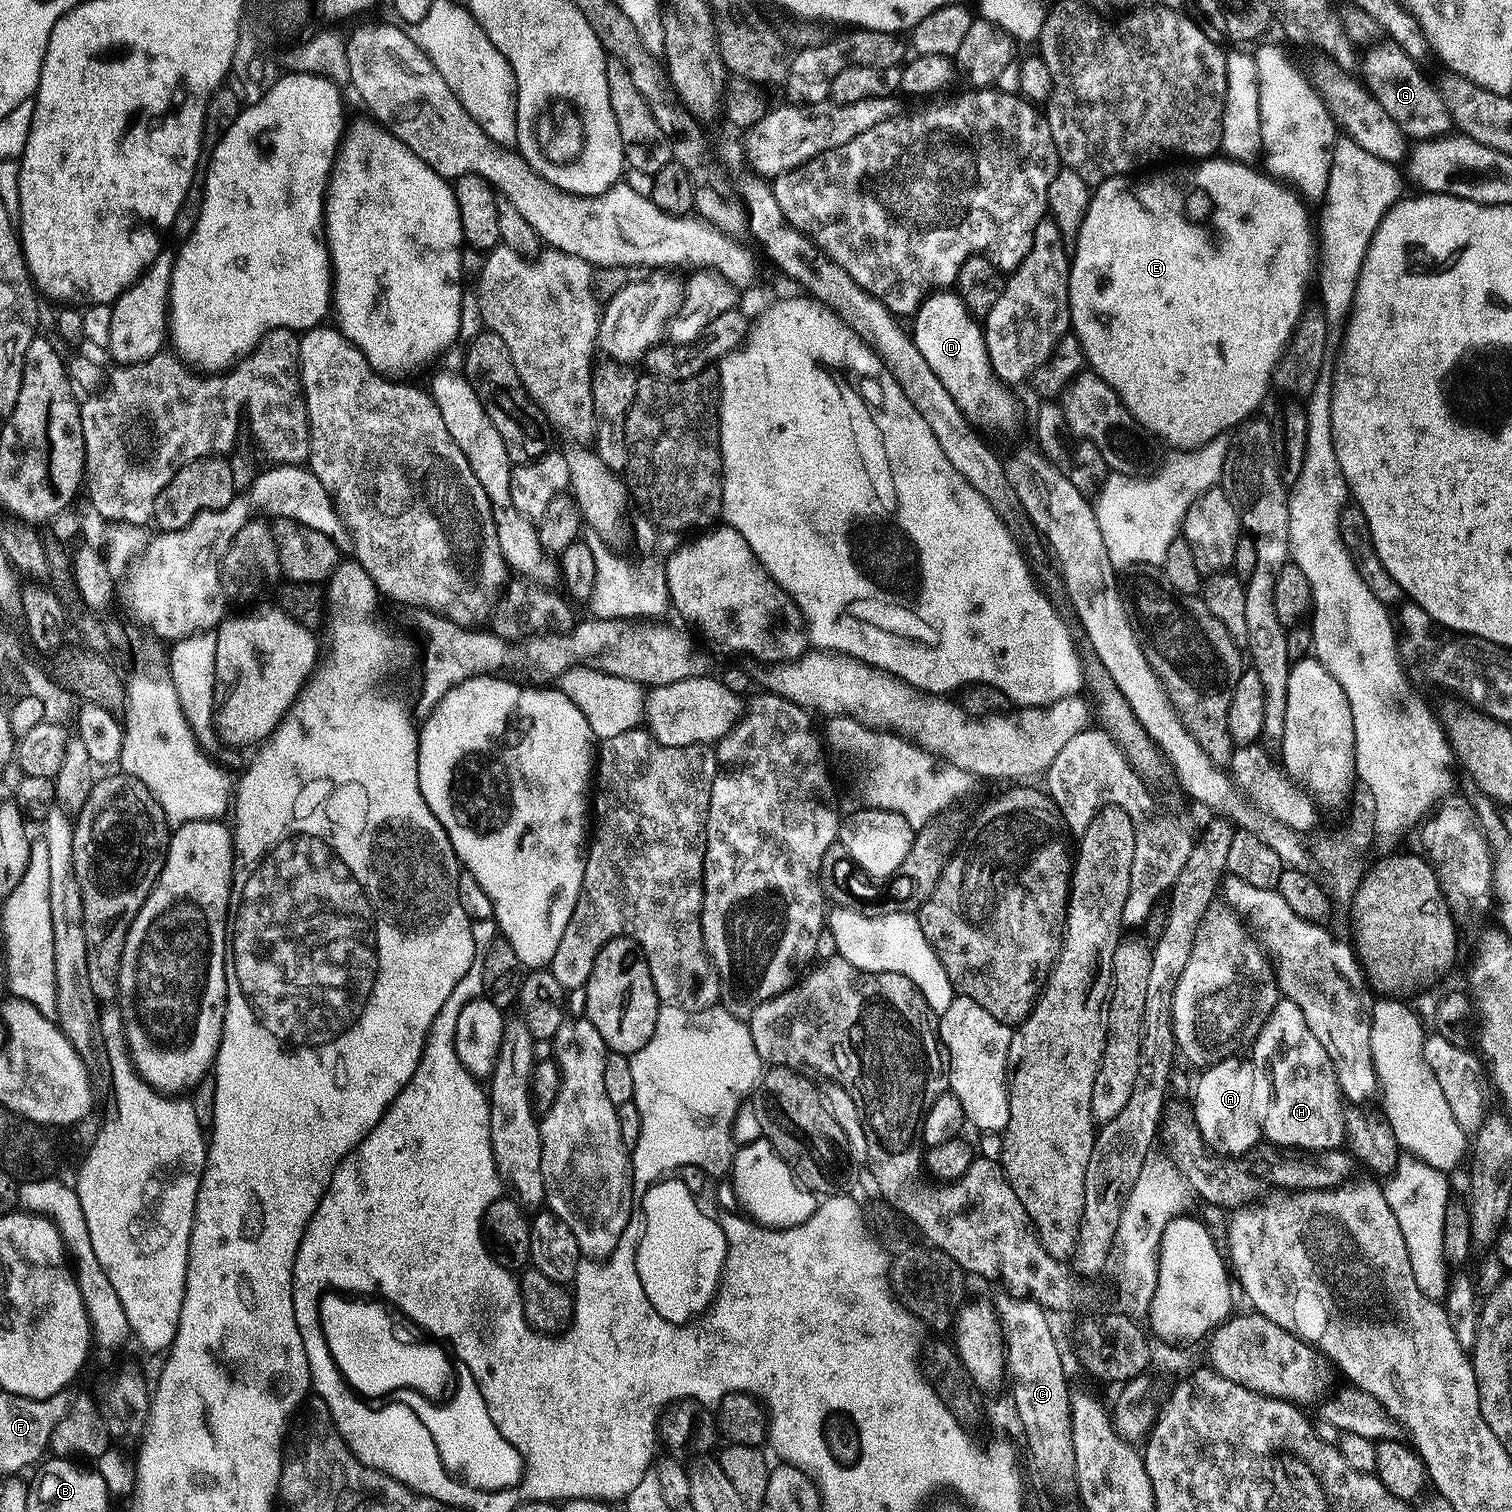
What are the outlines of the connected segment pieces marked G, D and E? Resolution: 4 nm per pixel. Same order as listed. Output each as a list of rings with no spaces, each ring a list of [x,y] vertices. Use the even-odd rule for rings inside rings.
[[[1391,42],[1383,43],[1366,49],[1364,56],[1362,52],[1358,68],[1364,71],[1364,87],[1372,93],[1374,99],[1382,106],[1382,110],[1386,110],[1386,114],[1390,114],[1390,118],[1398,122],[1405,137],[1418,141],[1445,135],[1453,127],[1453,122],[1452,115],[1442,102],[1439,87],[1433,81],[1431,84],[1420,73],[1421,65],[1410,59],[1398,45]]]
[[[936,290],[924,297],[911,321],[910,335],[918,350],[922,350],[922,358],[930,365],[930,370],[938,374],[938,382],[946,386],[946,394],[954,398],[958,410],[968,420],[973,428],[981,433],[1012,432],[1020,424],[1020,408],[1012,397],[1013,389],[994,374],[992,363],[986,350],[983,327],[978,323],[977,317],[968,311],[968,307],[960,301],[959,295],[952,290]]]
[[[1205,158],[1188,167],[1192,168],[1176,168],[1173,172],[1160,172],[1140,181],[1131,175],[1112,176],[1095,185],[1074,241],[1076,252],[1074,248],[1068,270],[1070,328],[1080,339],[1087,367],[1120,395],[1128,413],[1145,433],[1165,440],[1172,450],[1200,448],[1206,442],[1228,434],[1231,428],[1239,429],[1252,416],[1251,412],[1263,402],[1268,384],[1270,388],[1273,383],[1276,365],[1304,311],[1302,304],[1308,275],[1314,272],[1314,228],[1308,225],[1305,203],[1295,191],[1263,171],[1255,172],[1255,167],[1227,158]]]

